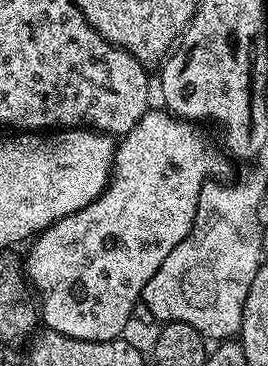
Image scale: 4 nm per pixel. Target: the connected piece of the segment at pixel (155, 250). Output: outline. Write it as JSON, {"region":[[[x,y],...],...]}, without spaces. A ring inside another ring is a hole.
{"region":[[[149,109],[142,120],[119,139],[116,158],[112,161],[112,177],[100,197],[45,228],[27,247],[26,278],[34,294],[36,290],[38,314],[47,329],[87,342],[117,341],[128,321],[133,321],[143,289],[162,267],[162,260],[166,260],[174,247],[192,231],[196,201],[204,183],[227,175],[224,173],[228,170],[229,159],[204,139],[200,131],[203,129],[177,118],[167,109],[159,109]]]}

